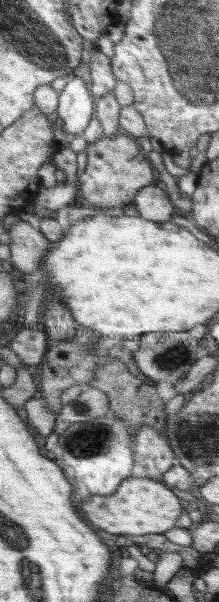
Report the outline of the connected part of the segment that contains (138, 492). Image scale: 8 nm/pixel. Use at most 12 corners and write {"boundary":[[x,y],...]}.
{"boundary":[[127,477],[81,504],[111,534],[162,534],[183,512],[161,480]]}

